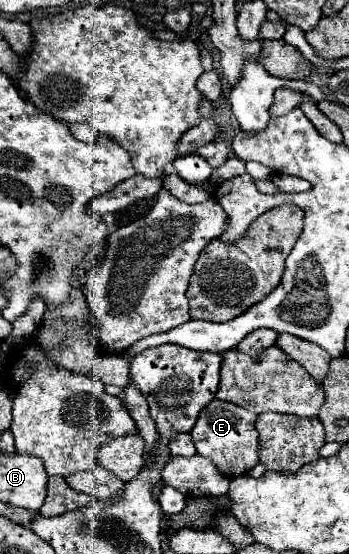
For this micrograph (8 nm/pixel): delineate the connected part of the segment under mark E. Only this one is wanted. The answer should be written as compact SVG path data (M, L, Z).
M220 399L210 401L210 405L206 405L200 411L198 421L190 435L196 445L196 451L204 457L210 457L214 461L214 465L218 467L218 471L230 479L246 475L252 467L256 467L260 463L256 415L230 401L220 401Z

